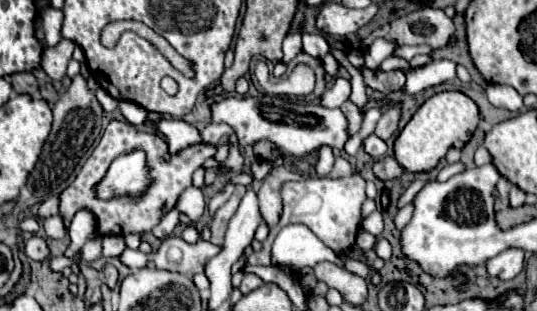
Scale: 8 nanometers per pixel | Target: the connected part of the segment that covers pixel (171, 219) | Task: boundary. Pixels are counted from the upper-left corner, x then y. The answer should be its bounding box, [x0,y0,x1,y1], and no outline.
[153,207,181,239]

